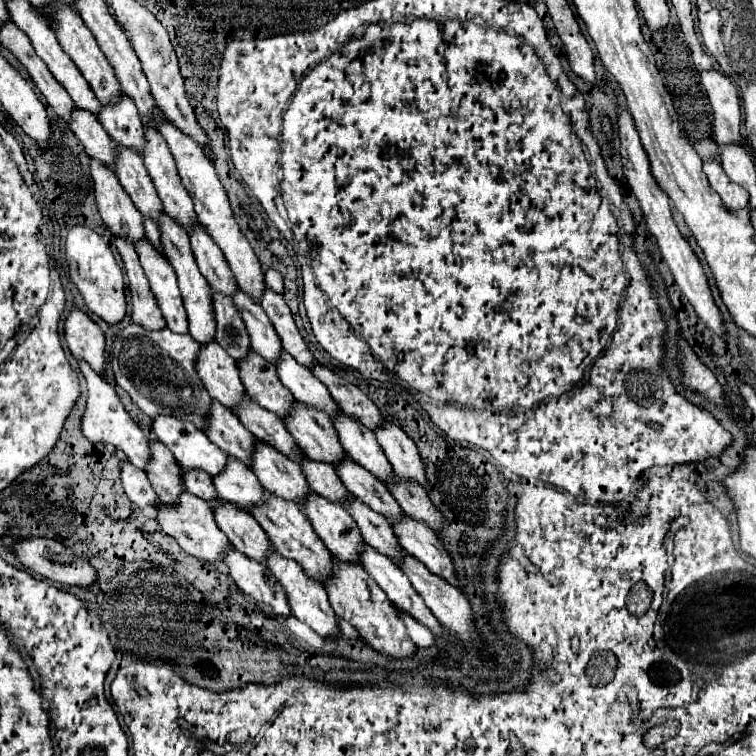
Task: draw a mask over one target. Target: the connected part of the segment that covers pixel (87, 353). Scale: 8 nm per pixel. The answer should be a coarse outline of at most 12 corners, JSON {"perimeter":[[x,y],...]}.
{"perimeter":[[73,309],[65,321],[71,355],[105,371],[105,335]]}

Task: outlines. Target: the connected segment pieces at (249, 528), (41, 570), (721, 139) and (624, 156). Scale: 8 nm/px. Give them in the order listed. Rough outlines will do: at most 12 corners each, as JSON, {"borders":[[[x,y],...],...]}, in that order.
{"borders":[[[223,501],[217,527],[245,557],[263,563],[273,551],[253,515]],[[23,539],[23,567],[61,585],[91,587],[97,571],[55,539]],[[717,69],[701,73],[719,145],[739,141],[735,85]],[[617,107],[623,173],[675,283],[725,335],[703,267],[655,183],[627,107]]]}

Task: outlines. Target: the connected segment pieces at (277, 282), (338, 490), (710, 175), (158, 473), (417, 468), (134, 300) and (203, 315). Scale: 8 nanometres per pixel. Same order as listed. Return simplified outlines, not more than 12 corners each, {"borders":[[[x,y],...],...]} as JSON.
{"borders":[[[275,269],[265,271],[265,283],[271,291],[283,293],[283,277]],[[301,461],[309,487],[331,503],[349,495],[331,465]],[[717,161],[703,163],[709,185],[727,209],[749,205],[749,193]],[[151,441],[147,477],[161,503],[177,507],[183,491],[181,469],[173,453]],[[387,421],[375,435],[395,475],[425,487],[415,443]],[[115,245],[129,279],[133,323],[159,331],[167,323],[153,299],[133,245]],[[159,219],[161,243],[177,273],[189,335],[215,339],[209,285],[199,273],[189,235]]]}

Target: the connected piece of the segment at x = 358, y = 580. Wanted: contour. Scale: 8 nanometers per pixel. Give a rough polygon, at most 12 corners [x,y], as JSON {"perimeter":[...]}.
{"perimeter":[[335,559],[325,583],[335,613],[377,653],[417,645],[361,565]]}

